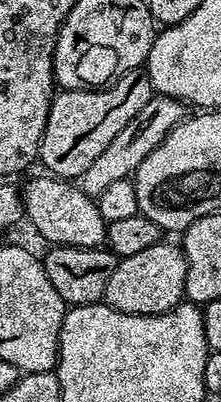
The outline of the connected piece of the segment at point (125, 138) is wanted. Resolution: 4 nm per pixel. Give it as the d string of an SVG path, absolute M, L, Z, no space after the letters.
M154 95L149 99L146 107L142 107L142 111L138 111L138 115L134 115L134 119L130 119L130 123L126 123L126 127L122 127L122 131L118 131L114 139L110 139L110 147L106 147L106 151L102 151L102 155L98 155L98 159L94 159L90 167L86 167L86 171L78 179L82 192L99 199L102 191L106 191L106 187L110 187L114 179L132 177L142 159L146 159L146 155L150 155L150 151L154 151L154 147L158 147L162 139L166 139L166 135L170 135L170 131L174 131L174 127L185 120L184 109L186 110L185 102L176 97Z

